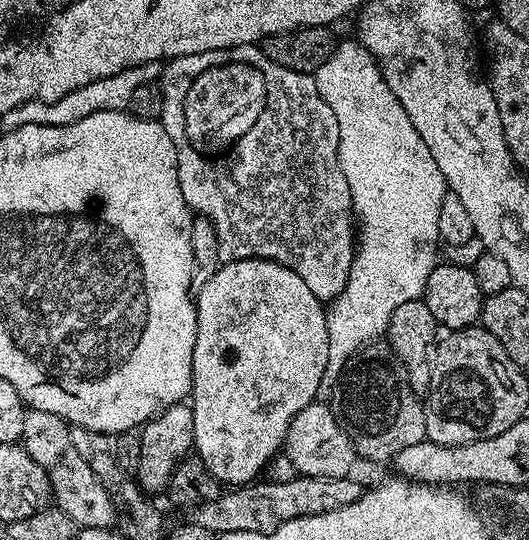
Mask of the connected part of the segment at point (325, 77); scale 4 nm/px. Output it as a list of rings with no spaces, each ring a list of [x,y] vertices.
[[[360,41],[338,42],[331,57],[319,65],[315,78],[323,101],[331,105],[335,121],[339,121],[339,165],[343,169],[343,177],[347,177],[353,198],[353,214],[359,224],[359,242],[355,247],[349,280],[343,293],[328,304],[325,312],[329,344],[320,394],[329,397],[350,359],[362,347],[380,340],[388,332],[391,313],[395,313],[399,305],[424,296],[427,277],[431,277],[439,262],[439,209],[447,188],[443,173],[439,173],[439,165],[435,165],[435,157],[431,157],[431,149],[427,149],[423,137],[415,133],[415,125],[411,125],[411,117],[407,117],[407,109],[403,109],[399,97],[391,93],[377,58]]]

